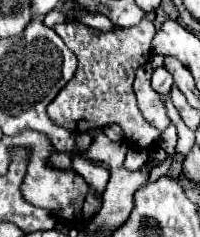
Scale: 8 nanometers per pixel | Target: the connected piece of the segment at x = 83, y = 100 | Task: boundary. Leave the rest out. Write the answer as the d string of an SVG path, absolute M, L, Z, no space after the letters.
M144 19L134 27L114 27L112 31L94 31L88 25L70 21L54 27L62 37L66 47L78 57L78 69L68 85L56 95L56 99L48 105L50 119L72 131L74 135L86 133L94 127L106 127L116 123L122 129L124 139L130 145L138 145L140 149L156 147L162 131L152 127L138 109L138 101L132 89L134 73L140 65L148 63L152 57L152 39L154 25Z

